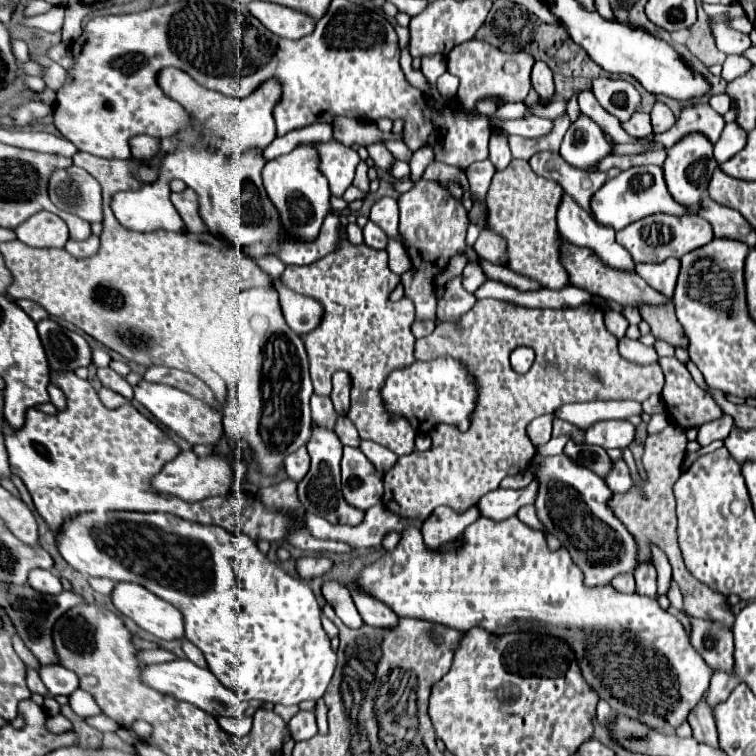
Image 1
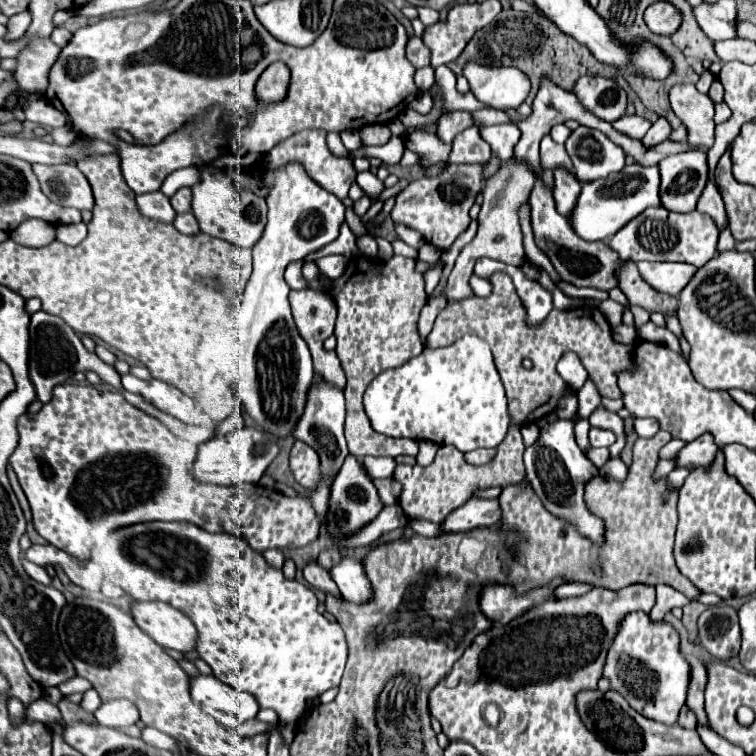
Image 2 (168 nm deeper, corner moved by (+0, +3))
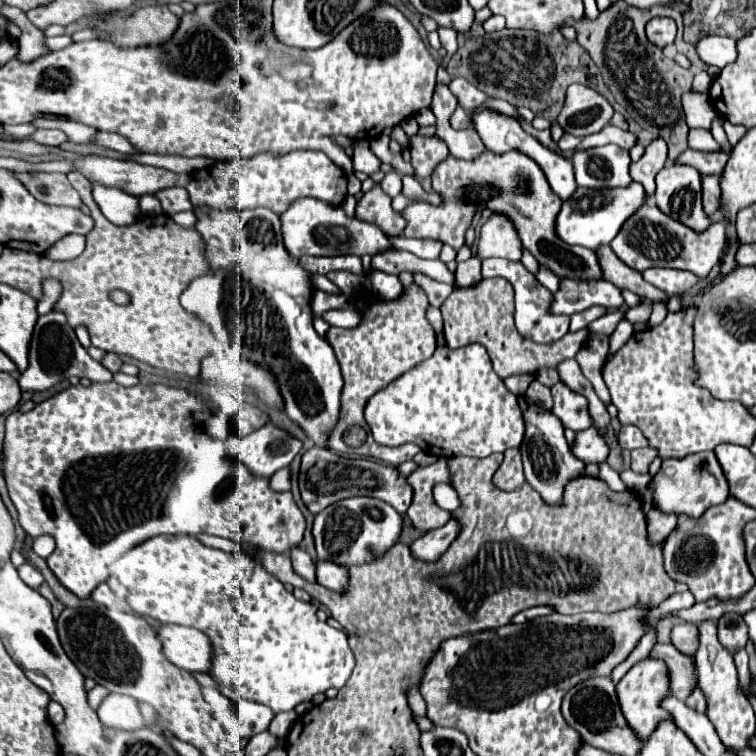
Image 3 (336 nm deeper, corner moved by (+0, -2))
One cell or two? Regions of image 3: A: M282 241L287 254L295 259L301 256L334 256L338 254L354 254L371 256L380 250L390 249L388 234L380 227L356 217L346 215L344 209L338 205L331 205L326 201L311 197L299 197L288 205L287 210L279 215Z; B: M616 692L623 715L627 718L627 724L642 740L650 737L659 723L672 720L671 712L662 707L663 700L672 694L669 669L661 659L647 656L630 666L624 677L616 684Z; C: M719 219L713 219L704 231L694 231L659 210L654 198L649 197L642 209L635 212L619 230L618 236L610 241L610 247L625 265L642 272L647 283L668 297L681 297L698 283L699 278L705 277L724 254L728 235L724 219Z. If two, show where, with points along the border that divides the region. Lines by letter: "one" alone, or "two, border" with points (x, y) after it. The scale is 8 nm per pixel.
A: one
B: one
C: two, border (641, 271), (653, 266), (678, 268), (692, 272), (698, 278)

